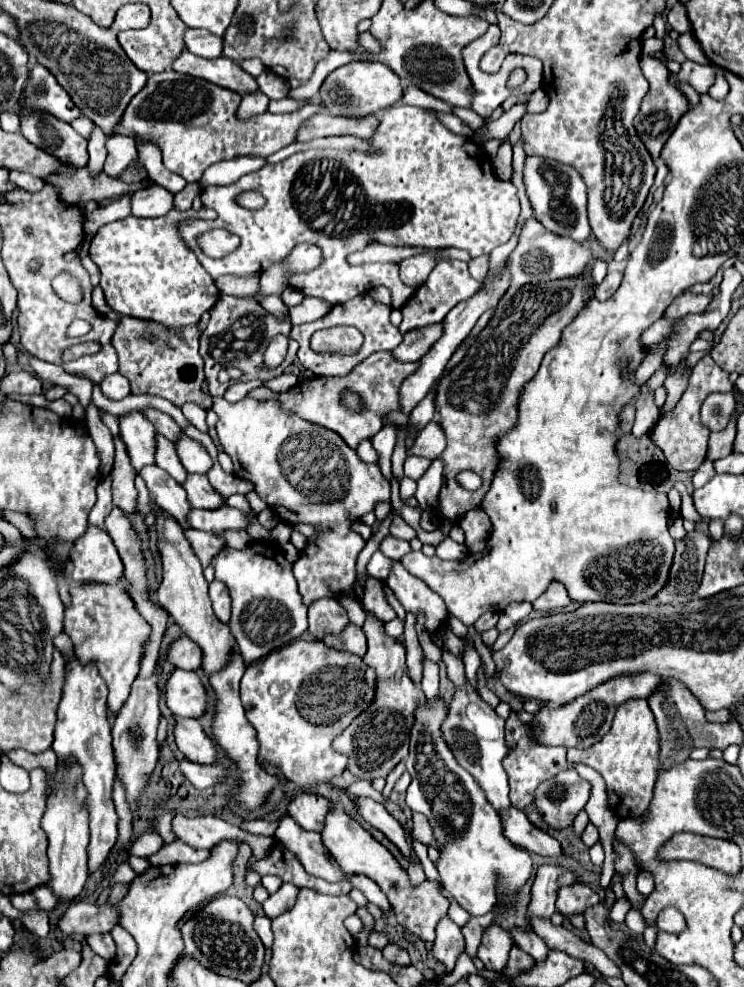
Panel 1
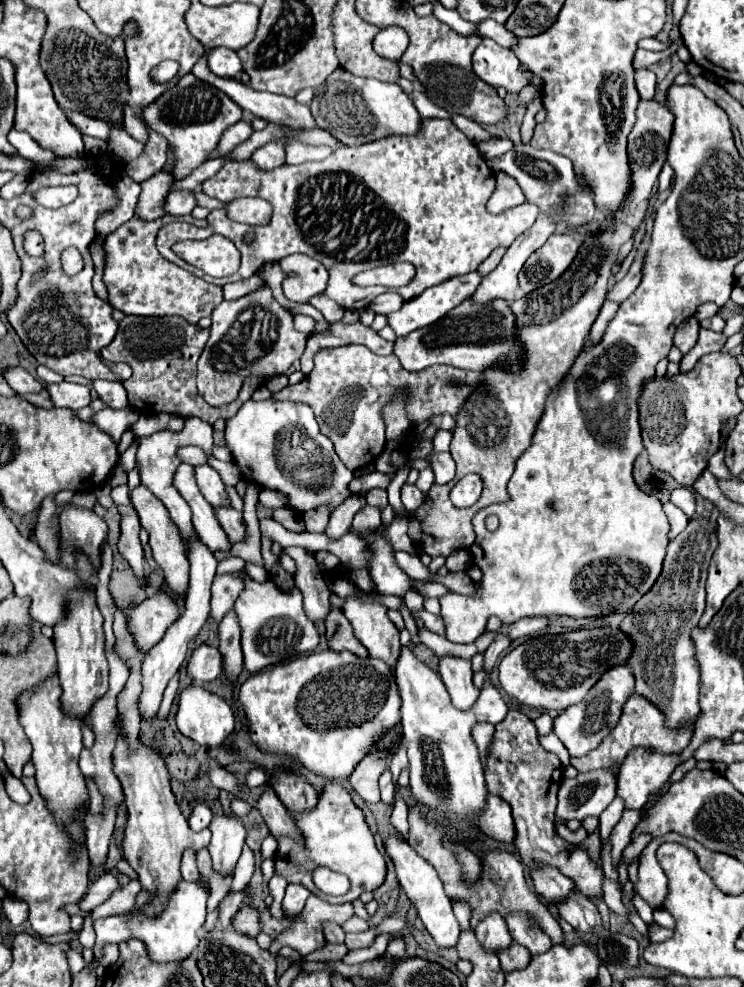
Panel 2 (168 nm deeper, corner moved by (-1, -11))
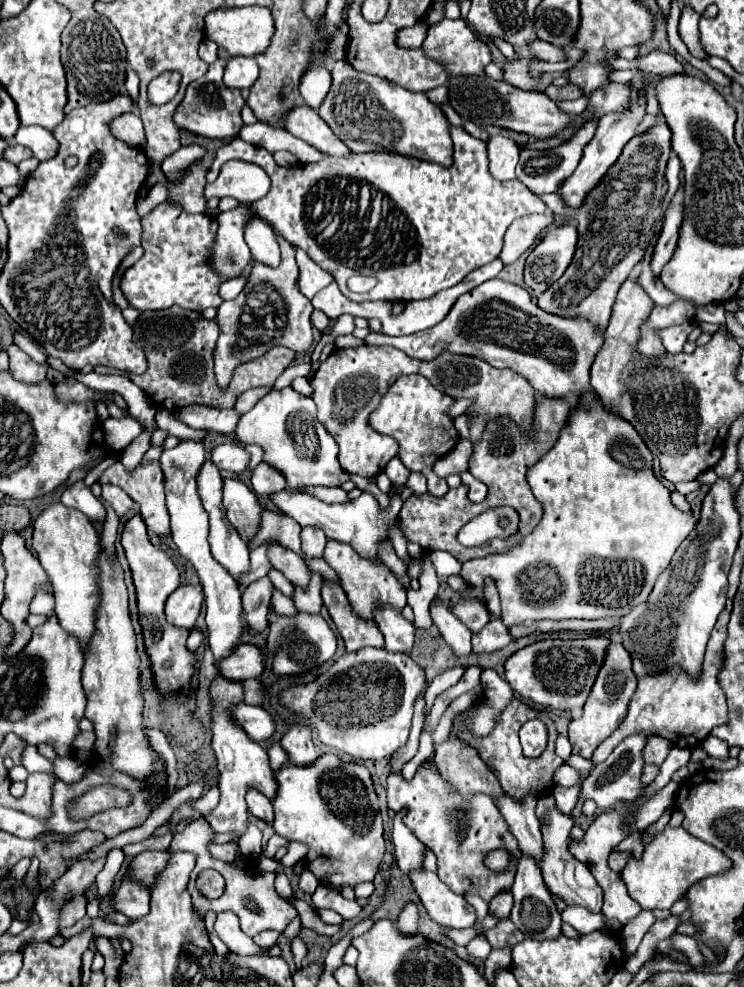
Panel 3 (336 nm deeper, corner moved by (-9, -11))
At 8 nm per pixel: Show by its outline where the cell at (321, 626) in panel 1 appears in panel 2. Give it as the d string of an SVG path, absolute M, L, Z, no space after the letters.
M290 546L282 548L280 554L286 554L294 558L296 562L296 574L294 574L294 584L300 588L304 596L304 610L306 616L312 622L324 622L328 612L330 612L330 590L324 582L324 576L320 572L318 562L304 552L300 546Z

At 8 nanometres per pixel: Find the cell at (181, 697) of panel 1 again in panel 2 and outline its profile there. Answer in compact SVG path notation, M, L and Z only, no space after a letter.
M190 684L180 694L178 712L176 712L176 726L184 736L198 742L200 746L216 748L234 730L234 712L232 712L232 706L226 700L222 700L220 696L204 690L198 684Z

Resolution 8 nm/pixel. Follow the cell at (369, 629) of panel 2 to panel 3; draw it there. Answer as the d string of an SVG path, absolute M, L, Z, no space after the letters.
M328 540L324 550L324 560L336 572L342 590L346 592L356 612L360 612L360 616L368 616L368 620L372 620L372 604L378 604L380 600L384 600L384 604L396 604L396 608L400 610L406 606L406 590L402 588L400 580L392 574L392 570L386 564L366 560L358 556L358 552L350 544L336 542L336 540Z

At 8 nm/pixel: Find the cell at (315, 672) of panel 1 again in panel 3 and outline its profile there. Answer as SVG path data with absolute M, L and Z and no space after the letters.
M360 648L340 656L314 682L286 688L282 704L310 718L320 732L322 744L358 760L382 760L406 744L414 700L424 686L424 672L416 668L408 654L388 652L386 648Z

